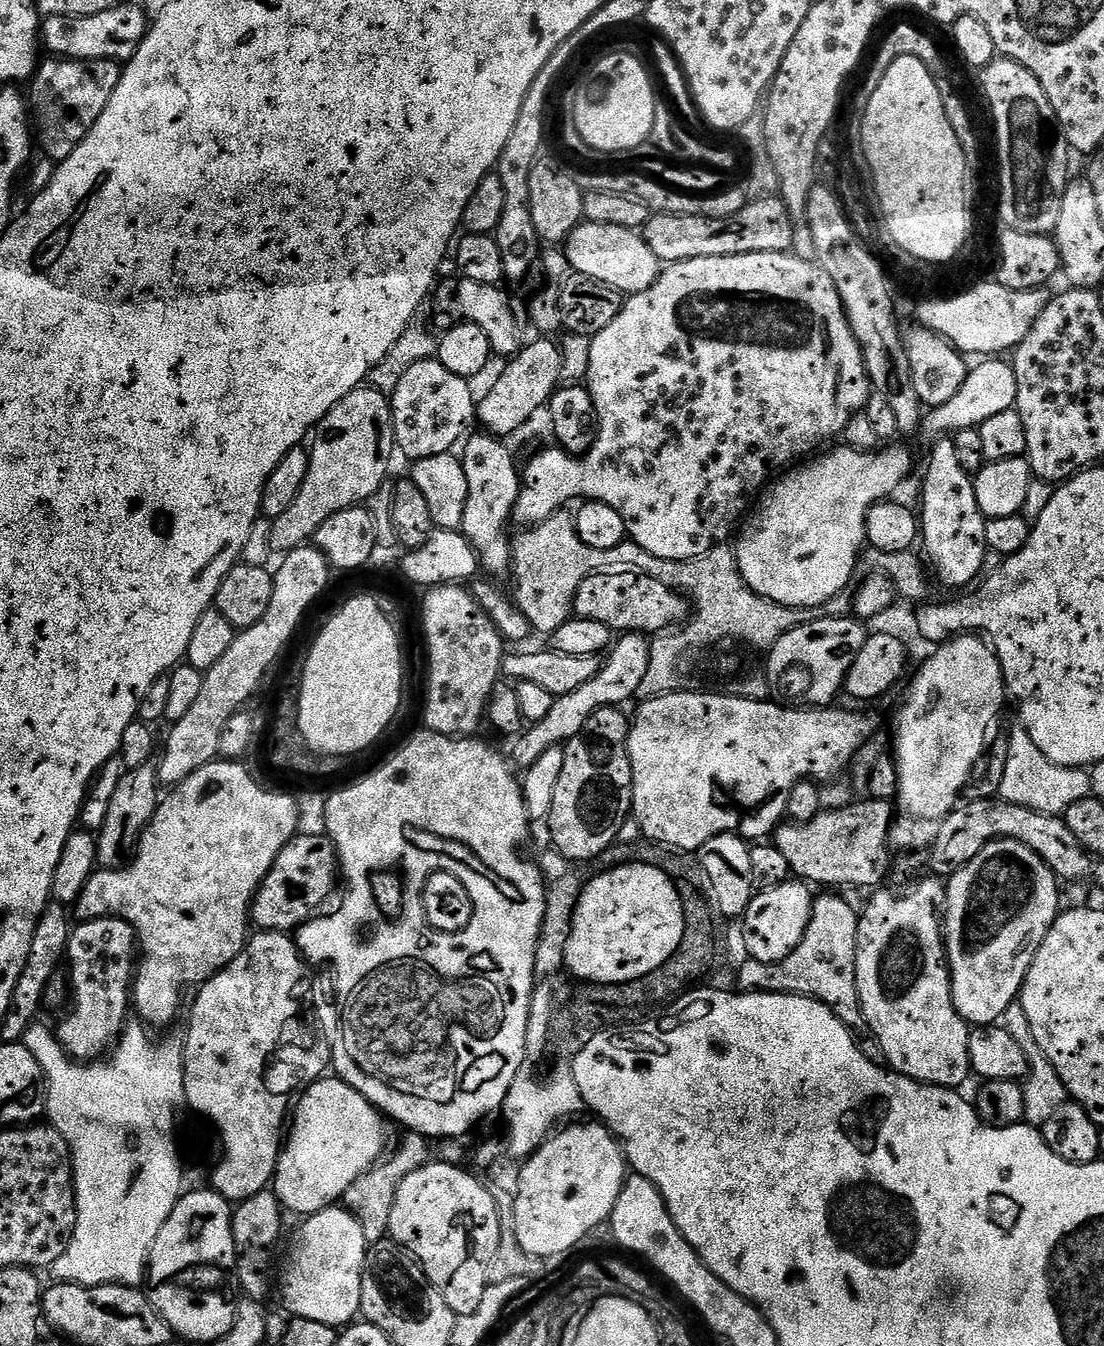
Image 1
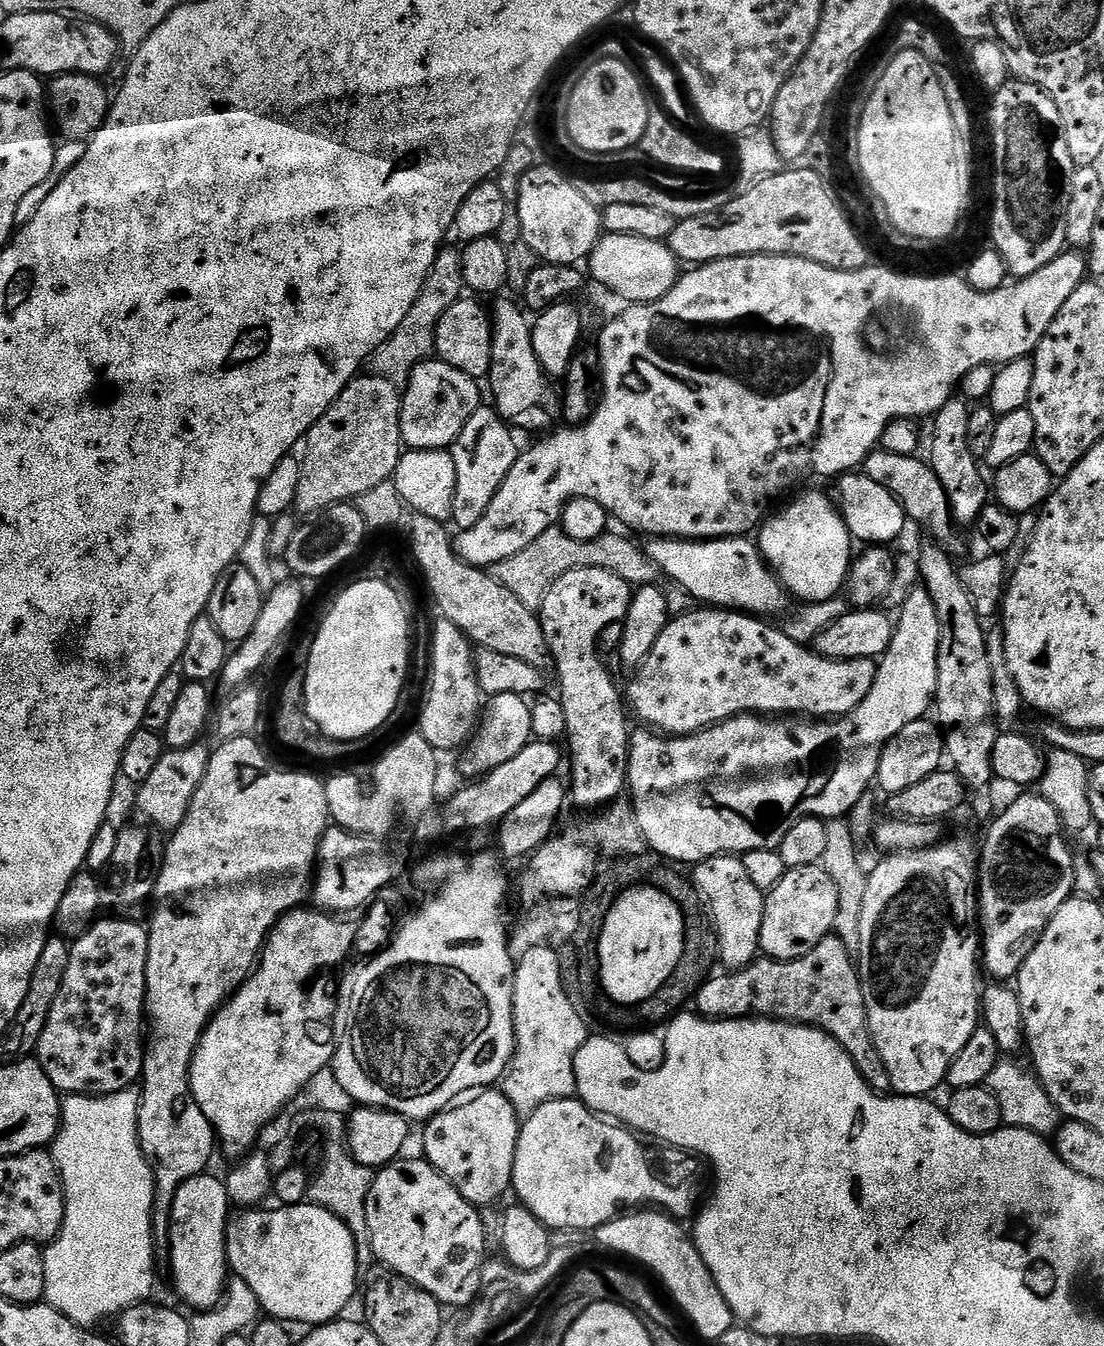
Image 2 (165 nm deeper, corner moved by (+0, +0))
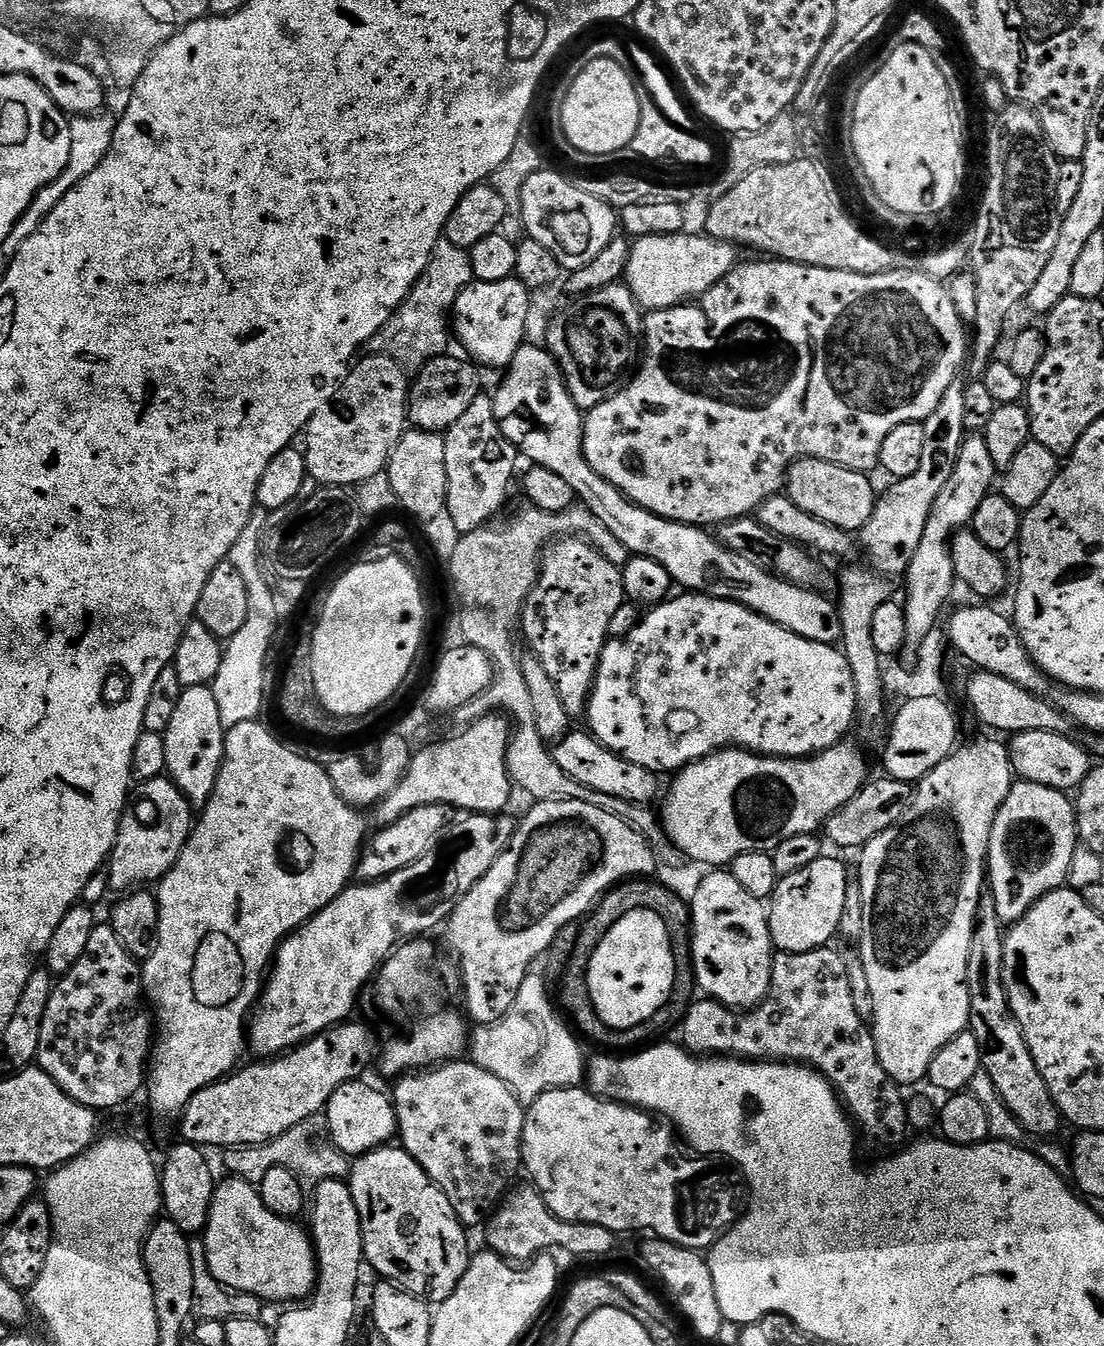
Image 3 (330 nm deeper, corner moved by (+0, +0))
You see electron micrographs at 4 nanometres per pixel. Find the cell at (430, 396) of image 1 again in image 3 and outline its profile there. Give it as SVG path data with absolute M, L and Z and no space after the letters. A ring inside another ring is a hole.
M452 355L434 358L421 372L415 373L408 393L408 419L412 428L420 428L423 432L447 433L454 422L458 422L458 418L470 410L474 398L481 396L481 373L477 365Z

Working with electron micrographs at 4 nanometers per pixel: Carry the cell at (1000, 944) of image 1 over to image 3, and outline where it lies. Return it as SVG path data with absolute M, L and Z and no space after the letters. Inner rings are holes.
M1017 779L994 818L988 847L987 883L1001 924L1011 926L1036 900L1065 887L1078 849L1076 809L1067 795L1050 786Z

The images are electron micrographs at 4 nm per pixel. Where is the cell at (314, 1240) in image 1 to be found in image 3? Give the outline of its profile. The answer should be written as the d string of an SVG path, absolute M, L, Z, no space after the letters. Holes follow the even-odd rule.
M237 1178L220 1180L212 1194L208 1224L202 1233L204 1249L212 1277L225 1288L246 1296L268 1300L304 1302L316 1291L316 1250L311 1235L296 1225L295 1219L274 1214L262 1202L260 1189L255 1184Z

